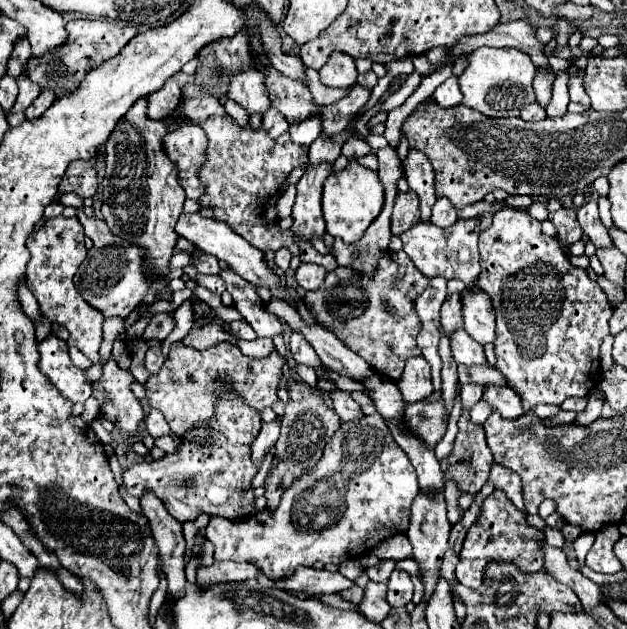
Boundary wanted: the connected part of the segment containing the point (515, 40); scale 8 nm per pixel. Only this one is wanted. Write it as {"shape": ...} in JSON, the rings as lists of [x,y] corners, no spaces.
{"shape":[[[523,19],[509,21],[509,23],[497,23],[497,29],[491,29],[489,33],[485,33],[481,37],[469,37],[469,41],[461,41],[461,45],[457,45],[457,49],[451,49],[449,55],[451,53],[465,55],[465,53],[471,53],[483,45],[523,49],[525,53],[531,55],[531,61],[535,65],[541,65],[541,61],[547,59],[543,55],[543,43],[537,41],[533,27]]]}

